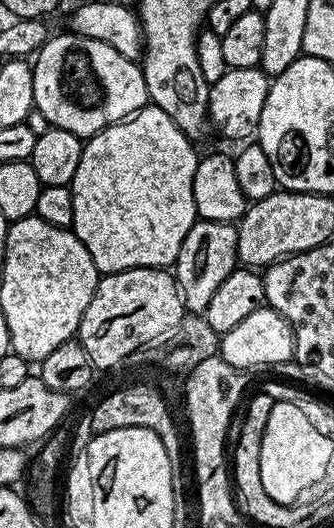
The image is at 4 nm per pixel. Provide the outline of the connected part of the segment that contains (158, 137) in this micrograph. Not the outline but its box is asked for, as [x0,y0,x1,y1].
[69,103,200,274]

